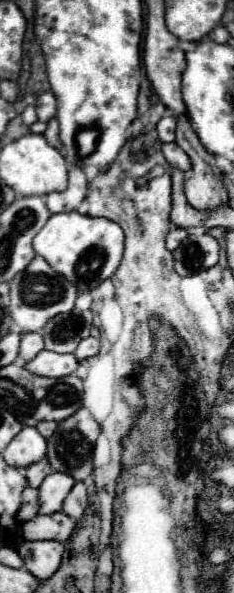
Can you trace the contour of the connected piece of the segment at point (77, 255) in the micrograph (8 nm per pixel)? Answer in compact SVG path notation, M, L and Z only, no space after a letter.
M57 213L51 215L47 225L35 235L33 249L41 255L57 273L77 287L81 293L95 289L101 281L109 279L123 257L123 229L109 219L97 219L89 215Z

